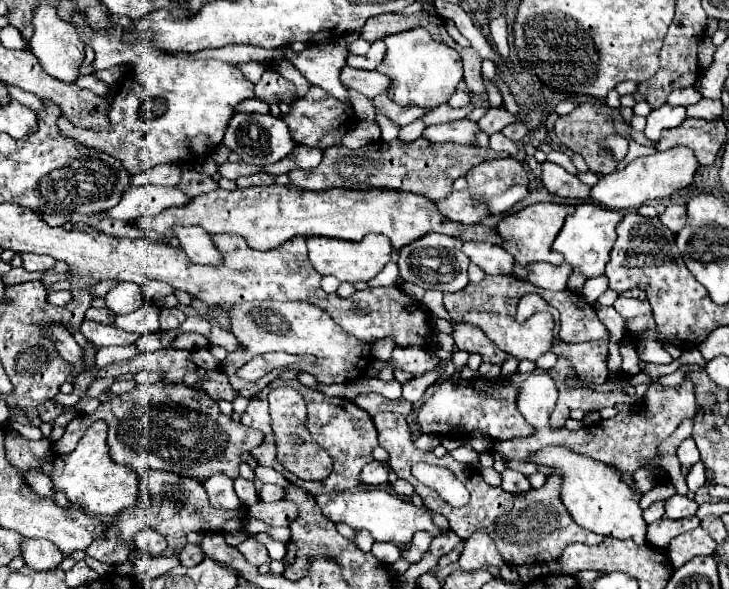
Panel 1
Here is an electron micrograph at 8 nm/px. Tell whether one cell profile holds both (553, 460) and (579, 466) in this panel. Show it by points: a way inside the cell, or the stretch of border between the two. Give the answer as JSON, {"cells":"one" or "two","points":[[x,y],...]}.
{"cells":"one","points":[[566,463]]}

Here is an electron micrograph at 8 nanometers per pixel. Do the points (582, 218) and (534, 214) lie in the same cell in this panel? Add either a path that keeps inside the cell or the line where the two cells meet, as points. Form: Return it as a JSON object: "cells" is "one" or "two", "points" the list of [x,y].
{"cells":"two","points":[[564,262],[564,257],[552,248],[552,244],[557,238],[559,231],[563,228],[565,219],[576,211],[575,204]]}

